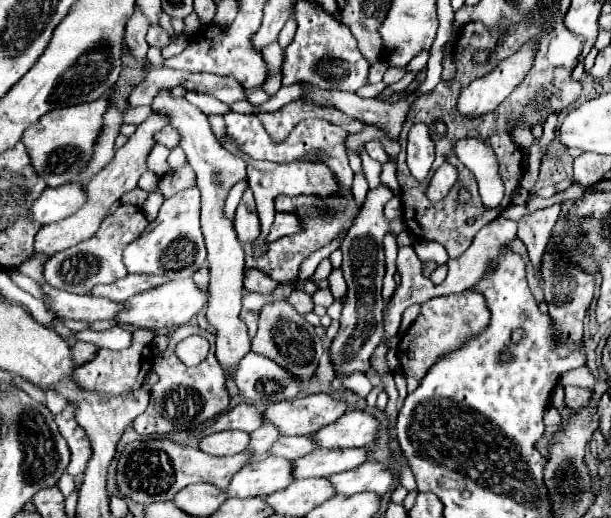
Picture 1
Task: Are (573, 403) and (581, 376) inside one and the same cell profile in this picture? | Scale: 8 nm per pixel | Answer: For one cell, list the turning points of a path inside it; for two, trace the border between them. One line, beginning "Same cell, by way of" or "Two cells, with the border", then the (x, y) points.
Two cells, with the border (564, 387), (566, 387), (566, 385), (575, 385), (592, 391)

